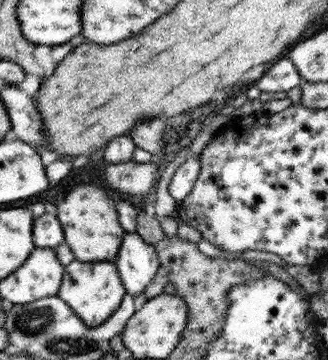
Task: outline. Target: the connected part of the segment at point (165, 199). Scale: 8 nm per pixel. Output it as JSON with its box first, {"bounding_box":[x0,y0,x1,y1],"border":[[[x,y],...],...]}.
{"bounding_box":[151,149,190,219],"border":[[[183,149],[183,151],[175,157],[175,161],[171,161],[171,163],[162,170],[162,173],[160,173],[159,178],[157,179],[156,198],[151,204],[151,209],[159,219],[163,216],[170,216],[172,213],[177,212],[179,202],[168,192],[168,186],[176,169],[187,160],[189,154],[190,153]]]}

